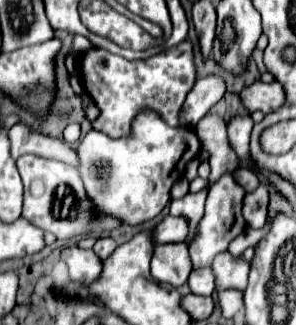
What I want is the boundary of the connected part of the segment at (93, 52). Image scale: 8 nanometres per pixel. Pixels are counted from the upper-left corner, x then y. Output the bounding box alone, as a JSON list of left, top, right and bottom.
[81,41,195,139]

